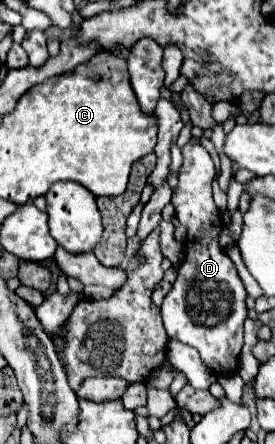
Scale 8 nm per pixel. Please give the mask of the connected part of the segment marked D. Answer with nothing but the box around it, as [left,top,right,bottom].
[161,144,247,374]

